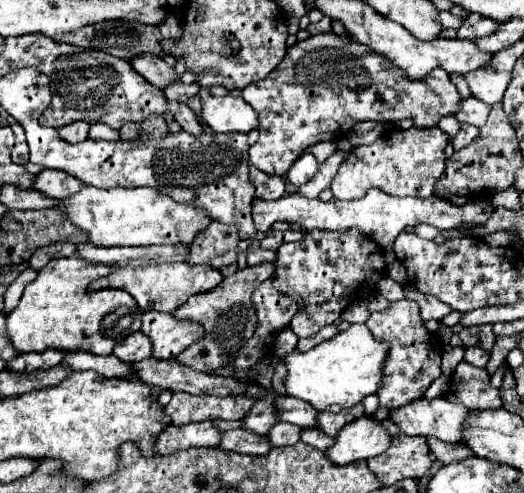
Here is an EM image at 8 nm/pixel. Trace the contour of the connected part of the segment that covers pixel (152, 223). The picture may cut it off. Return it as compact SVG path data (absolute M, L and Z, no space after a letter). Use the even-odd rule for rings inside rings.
M83 185L81 191L61 199L55 207L65 213L73 227L87 233L89 243L95 247L143 247L143 245L189 245L199 231L203 231L211 217L203 209L193 205L175 203L171 197L151 189L151 187L135 187L135 189L99 189L91 185Z

